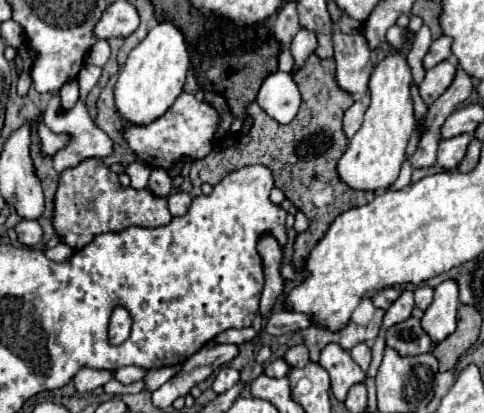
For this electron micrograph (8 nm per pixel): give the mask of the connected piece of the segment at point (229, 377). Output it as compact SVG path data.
M223 367L223 369L217 373L215 381L213 381L213 391L215 391L215 393L225 393L225 391L231 389L237 381L239 381L239 371L235 371L235 369L231 369L231 367Z

